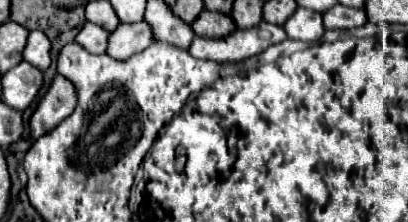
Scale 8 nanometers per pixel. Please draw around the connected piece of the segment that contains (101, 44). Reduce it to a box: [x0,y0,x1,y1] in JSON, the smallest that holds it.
[78,22,110,54]

